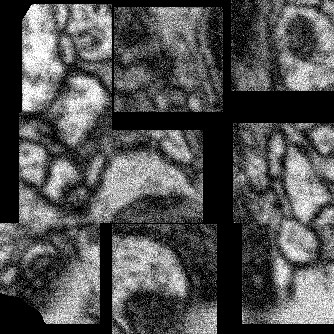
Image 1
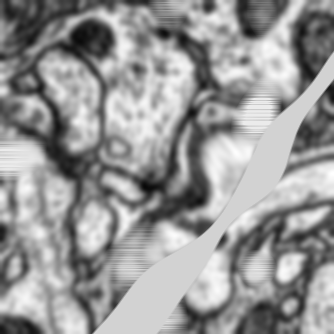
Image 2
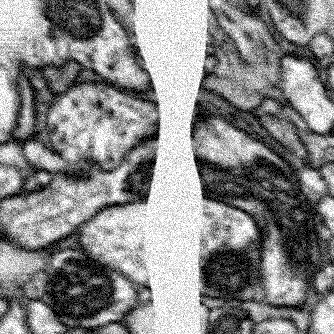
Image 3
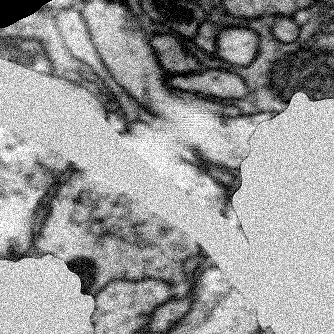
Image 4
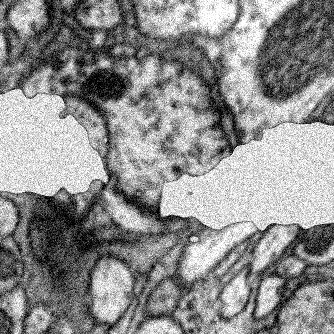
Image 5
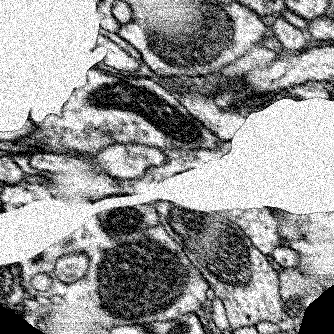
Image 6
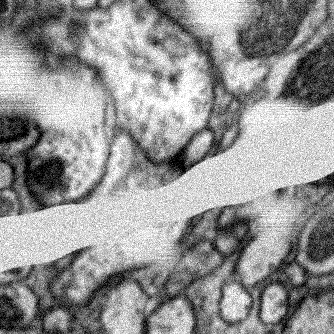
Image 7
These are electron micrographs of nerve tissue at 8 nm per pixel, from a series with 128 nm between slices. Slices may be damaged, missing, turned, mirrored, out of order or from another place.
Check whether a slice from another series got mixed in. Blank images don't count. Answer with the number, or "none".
6

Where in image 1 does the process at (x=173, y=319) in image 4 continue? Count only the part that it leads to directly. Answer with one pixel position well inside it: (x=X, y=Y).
(x=46, y=291)

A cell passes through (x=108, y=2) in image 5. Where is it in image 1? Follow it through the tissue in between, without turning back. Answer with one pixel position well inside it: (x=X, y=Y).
(x=29, y=161)

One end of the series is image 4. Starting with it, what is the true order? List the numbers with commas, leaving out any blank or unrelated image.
4, 2, 5, 7, 3, 1

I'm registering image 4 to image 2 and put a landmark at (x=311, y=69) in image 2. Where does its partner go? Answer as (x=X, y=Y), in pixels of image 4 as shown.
(x=52, y=62)

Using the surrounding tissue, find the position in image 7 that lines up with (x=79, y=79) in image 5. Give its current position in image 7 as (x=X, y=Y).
(x=55, y=26)

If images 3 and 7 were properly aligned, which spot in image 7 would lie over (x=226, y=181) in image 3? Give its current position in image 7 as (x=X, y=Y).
(x=127, y=177)

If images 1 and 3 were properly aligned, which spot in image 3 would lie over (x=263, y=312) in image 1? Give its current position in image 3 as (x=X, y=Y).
(x=317, y=253)

